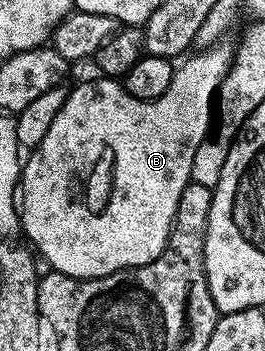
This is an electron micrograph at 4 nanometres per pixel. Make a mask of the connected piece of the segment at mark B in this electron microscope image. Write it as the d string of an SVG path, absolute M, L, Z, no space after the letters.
M220 41L204 46L199 49L196 55L190 55L188 54L182 60L183 64L178 64L175 67L173 81L169 81L169 89L165 89L165 93L161 93L161 97L157 97L153 101L141 101L137 97L133 97L125 90L122 82L106 77L94 77L95 79L89 80L88 83L79 83L75 88L72 86L68 90L65 105L61 105L61 113L57 113L57 117L53 117L53 125L49 125L49 133L45 133L41 145L34 147L28 154L31 156L28 159L26 156L25 162L22 164L21 194L17 199L22 234L24 236L27 234L26 242L40 256L43 254L47 258L46 266L48 268L72 275L75 279L96 279L102 275L145 265L157 258L165 249L177 213L177 205L181 201L181 193L185 189L185 185L191 182L193 153L197 153L197 145L201 145L201 141L211 129L215 97L219 94L221 81L227 76L228 69L231 68L233 47L232 44L227 44L227 41Z

